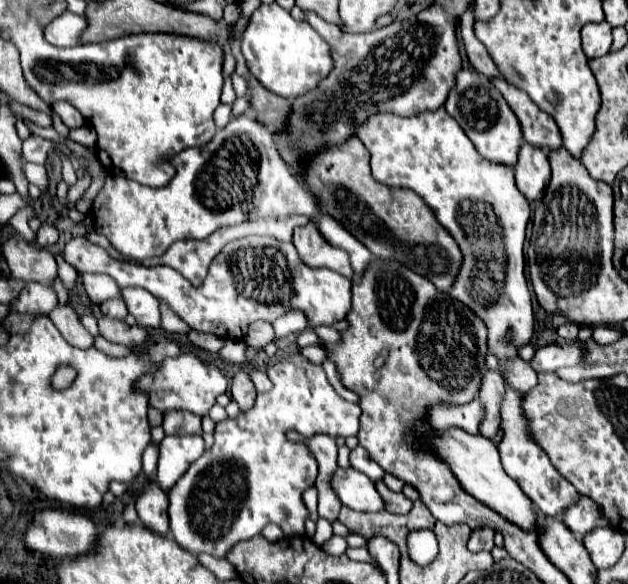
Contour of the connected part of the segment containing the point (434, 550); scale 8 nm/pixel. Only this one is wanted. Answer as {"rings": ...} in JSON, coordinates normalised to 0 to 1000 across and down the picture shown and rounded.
{"rings":[[[656,908],[646,921],[646,942],[653,959],[675,973],[697,952],[697,925],[688,908]]]}

